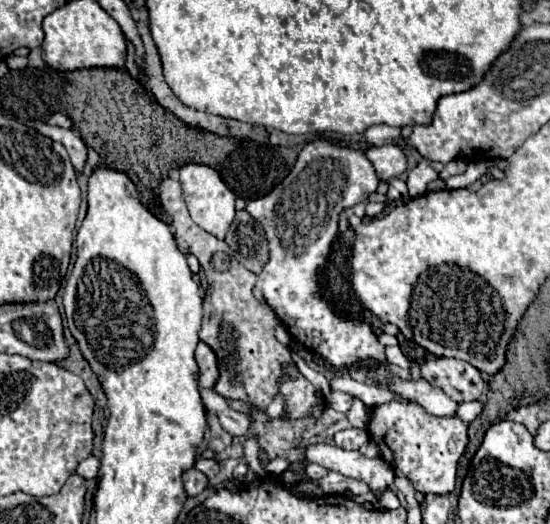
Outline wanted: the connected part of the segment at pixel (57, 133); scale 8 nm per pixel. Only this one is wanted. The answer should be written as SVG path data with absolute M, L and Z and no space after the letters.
M30 122L30 126L34 126L40 134L44 136L50 136L52 140L60 142L66 146L68 154L70 154L70 160L76 168L76 172L82 172L84 170L84 162L88 158L88 146L84 144L84 140L74 132L74 130L64 130L64 128L52 128L44 122Z

